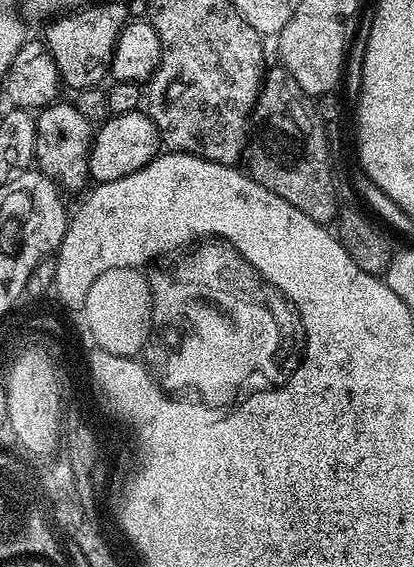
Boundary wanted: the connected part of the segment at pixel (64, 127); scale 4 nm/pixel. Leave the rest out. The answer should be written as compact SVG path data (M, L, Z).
M58 99L36 114L35 165L49 176L62 190L86 188L89 176L89 144L93 142L94 126L77 109L64 99Z

